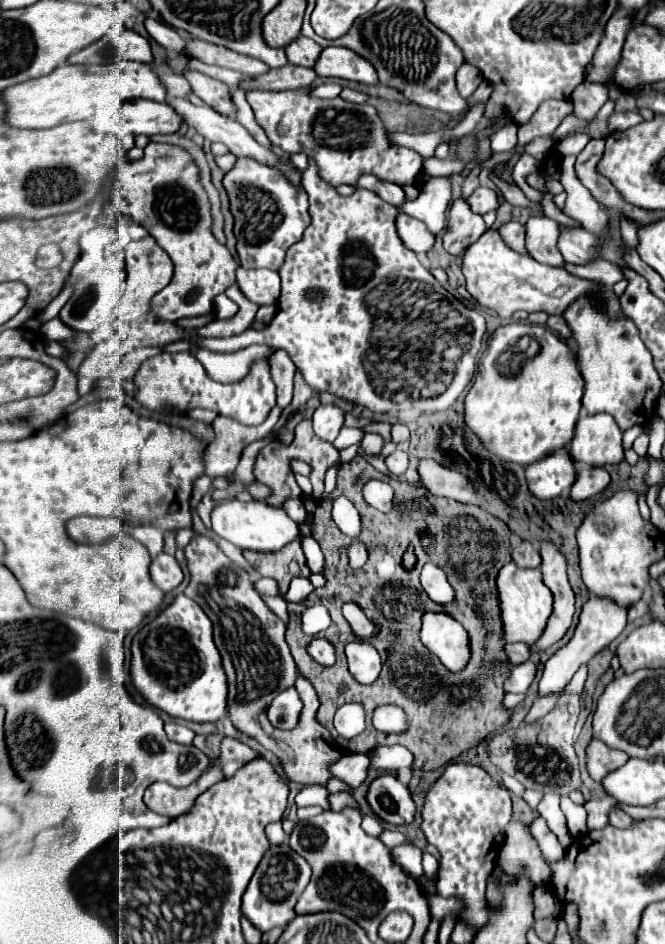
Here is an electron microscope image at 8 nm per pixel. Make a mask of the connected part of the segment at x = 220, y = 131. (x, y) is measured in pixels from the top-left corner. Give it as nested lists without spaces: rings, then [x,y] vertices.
[[[183,97],[167,99],[167,103],[169,103],[169,105],[173,105],[173,109],[177,109],[177,113],[181,113],[181,119],[183,119],[189,127],[195,127],[195,131],[197,131],[199,135],[203,135],[205,139],[209,139],[209,141],[219,141],[219,143],[227,145],[227,147],[229,147],[229,151],[231,151],[233,155],[253,157],[253,159],[257,159],[257,161],[261,161],[261,163],[275,165],[277,169],[281,169],[281,171],[289,177],[289,181],[291,181],[291,183],[301,185],[301,173],[299,173],[299,171],[291,171],[287,165],[283,165],[283,163],[277,159],[277,155],[275,155],[273,151],[269,151],[269,149],[261,147],[261,145],[259,145],[259,143],[257,143],[257,141],[255,141],[255,139],[247,133],[247,129],[245,129],[243,125],[239,125],[235,119],[223,117],[223,115],[219,115],[217,111],[213,111],[211,107],[195,107],[193,103],[189,103],[189,101],[187,101],[187,99],[183,99]]]

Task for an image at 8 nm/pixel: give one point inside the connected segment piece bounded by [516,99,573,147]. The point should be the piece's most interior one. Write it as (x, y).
(545, 120)

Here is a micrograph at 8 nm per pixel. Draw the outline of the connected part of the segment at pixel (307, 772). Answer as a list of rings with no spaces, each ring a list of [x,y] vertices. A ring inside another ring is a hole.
[[[195,533],[191,543],[185,547],[185,557],[191,573],[185,595],[193,599],[213,623],[213,639],[223,657],[223,669],[227,675],[229,719],[233,727],[273,751],[289,781],[301,785],[325,785],[327,779],[331,779],[327,765],[341,755],[341,749],[335,747],[333,739],[329,743],[329,731],[316,719],[319,699],[315,687],[301,673],[297,677],[293,655],[285,643],[285,623],[261,601],[249,575],[239,569],[211,537]],[[293,683],[303,701],[301,721],[292,730],[275,729],[267,721],[265,709],[275,695]]]

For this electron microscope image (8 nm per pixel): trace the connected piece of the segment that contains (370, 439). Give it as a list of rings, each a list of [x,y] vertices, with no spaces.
[[[365,433],[363,435],[363,441],[361,441],[365,453],[373,455],[373,453],[379,453],[381,447],[383,447],[383,439],[379,435],[373,435],[373,433]]]

